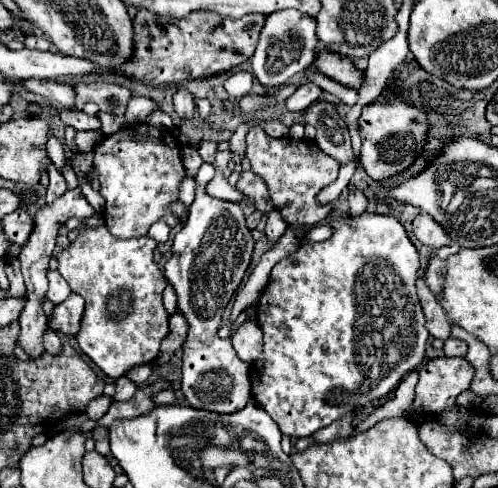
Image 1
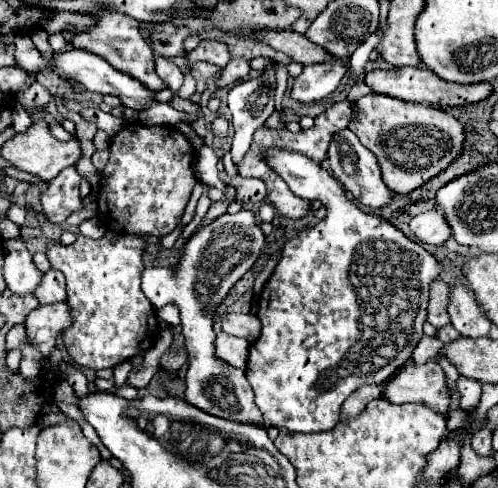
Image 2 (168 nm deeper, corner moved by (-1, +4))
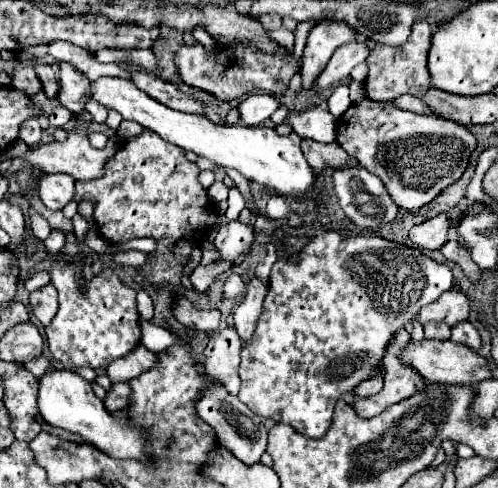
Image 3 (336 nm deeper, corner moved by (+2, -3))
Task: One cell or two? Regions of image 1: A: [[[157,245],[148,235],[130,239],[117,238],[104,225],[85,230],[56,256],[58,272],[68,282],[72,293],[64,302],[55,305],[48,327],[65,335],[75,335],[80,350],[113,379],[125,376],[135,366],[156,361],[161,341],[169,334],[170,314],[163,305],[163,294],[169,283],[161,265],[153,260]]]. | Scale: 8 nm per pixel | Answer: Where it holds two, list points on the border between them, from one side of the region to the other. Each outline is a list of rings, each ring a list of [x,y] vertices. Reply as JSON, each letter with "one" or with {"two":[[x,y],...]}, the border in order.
{"A":{"two":[[72,292],[79,294],[84,300],[84,308],[76,335]]}}

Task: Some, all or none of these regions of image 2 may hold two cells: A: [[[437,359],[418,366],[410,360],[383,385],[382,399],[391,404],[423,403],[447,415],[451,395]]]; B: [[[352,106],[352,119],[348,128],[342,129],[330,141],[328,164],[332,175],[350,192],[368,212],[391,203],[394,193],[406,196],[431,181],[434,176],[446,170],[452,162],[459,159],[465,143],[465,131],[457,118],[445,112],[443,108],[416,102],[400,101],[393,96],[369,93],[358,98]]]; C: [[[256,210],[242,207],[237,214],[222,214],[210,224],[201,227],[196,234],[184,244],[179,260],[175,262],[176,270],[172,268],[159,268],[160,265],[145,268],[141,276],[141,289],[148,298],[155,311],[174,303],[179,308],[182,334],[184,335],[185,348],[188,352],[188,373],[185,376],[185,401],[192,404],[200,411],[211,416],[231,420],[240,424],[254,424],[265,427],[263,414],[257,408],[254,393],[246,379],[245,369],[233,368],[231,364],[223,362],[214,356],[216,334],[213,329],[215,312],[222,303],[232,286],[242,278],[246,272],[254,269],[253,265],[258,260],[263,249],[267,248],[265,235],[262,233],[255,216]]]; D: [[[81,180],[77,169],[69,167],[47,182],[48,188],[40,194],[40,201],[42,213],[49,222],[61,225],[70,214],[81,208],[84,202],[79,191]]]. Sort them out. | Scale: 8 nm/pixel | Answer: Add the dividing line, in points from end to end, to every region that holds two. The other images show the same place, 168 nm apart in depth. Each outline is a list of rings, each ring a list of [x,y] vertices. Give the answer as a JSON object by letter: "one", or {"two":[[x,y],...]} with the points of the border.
{"A":"one","B":{"two":[[347,129],[376,158],[377,164],[380,167],[381,180],[393,193]]},"C":"one","D":"one"}

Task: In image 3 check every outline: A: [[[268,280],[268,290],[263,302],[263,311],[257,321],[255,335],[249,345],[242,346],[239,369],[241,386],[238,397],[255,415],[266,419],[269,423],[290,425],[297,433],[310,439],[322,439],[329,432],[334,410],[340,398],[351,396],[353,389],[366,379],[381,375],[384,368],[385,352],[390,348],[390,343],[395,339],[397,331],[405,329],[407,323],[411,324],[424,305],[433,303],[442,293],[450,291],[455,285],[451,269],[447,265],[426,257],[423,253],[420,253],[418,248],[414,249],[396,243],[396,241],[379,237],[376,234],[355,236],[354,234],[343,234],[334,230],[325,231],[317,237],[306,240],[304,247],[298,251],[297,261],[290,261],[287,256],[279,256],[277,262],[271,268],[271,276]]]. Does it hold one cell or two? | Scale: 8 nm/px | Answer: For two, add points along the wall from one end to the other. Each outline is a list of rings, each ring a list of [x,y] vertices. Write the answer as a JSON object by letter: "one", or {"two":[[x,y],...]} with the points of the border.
{"A":"one"}

